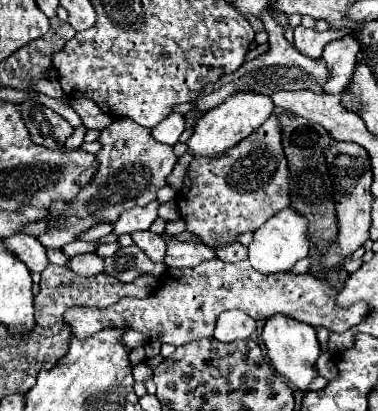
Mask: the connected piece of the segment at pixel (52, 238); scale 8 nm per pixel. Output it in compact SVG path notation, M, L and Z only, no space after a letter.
M132 119L116 121L110 127L102 129L98 141L102 143L102 149L96 153L100 161L100 169L96 171L94 179L86 187L82 187L72 207L68 207L66 215L70 217L66 217L64 223L60 223L58 227L38 237L38 241L44 247L60 249L66 243L76 241L80 231L86 231L102 221L114 223L122 211L136 207L136 205L140 207L148 205L150 201L156 199L156 191L166 185L166 175L176 165L176 155L172 147L158 143L150 135L150 129L140 127Z

